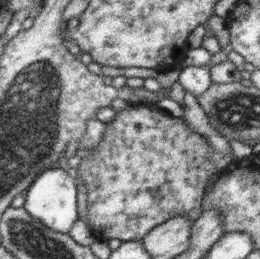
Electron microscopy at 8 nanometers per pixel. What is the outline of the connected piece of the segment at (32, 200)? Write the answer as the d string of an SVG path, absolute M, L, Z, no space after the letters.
M50 168L26 189L23 208L44 227L68 233L78 219L74 179L61 168Z

